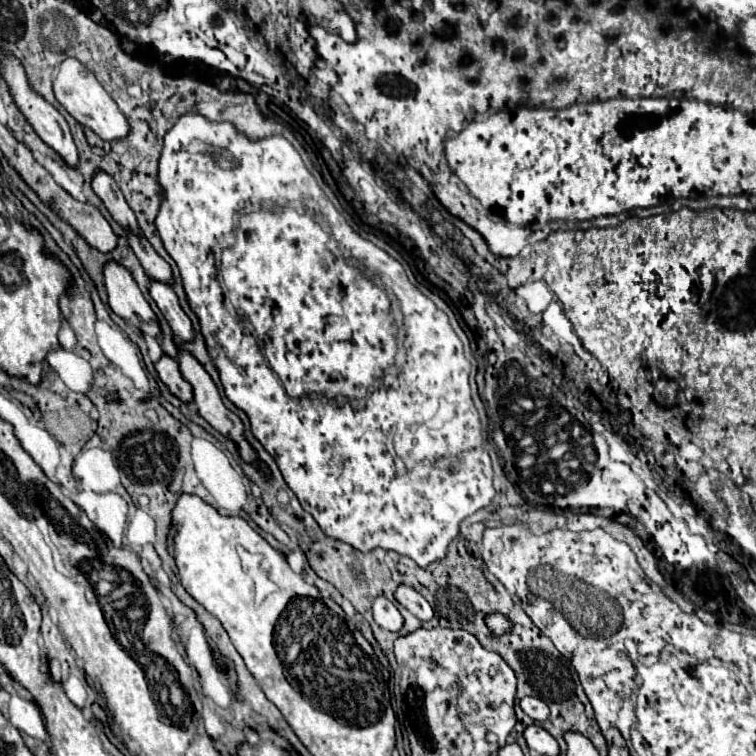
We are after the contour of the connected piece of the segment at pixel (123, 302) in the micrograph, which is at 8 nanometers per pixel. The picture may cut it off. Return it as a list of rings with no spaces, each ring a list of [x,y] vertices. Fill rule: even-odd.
[[[115,260],[105,264],[105,288],[109,294],[111,310],[121,316],[123,320],[131,322],[141,332],[151,334],[153,338],[159,336],[159,324],[155,312],[151,310],[149,302],[143,298],[137,282],[133,280],[131,272]]]

